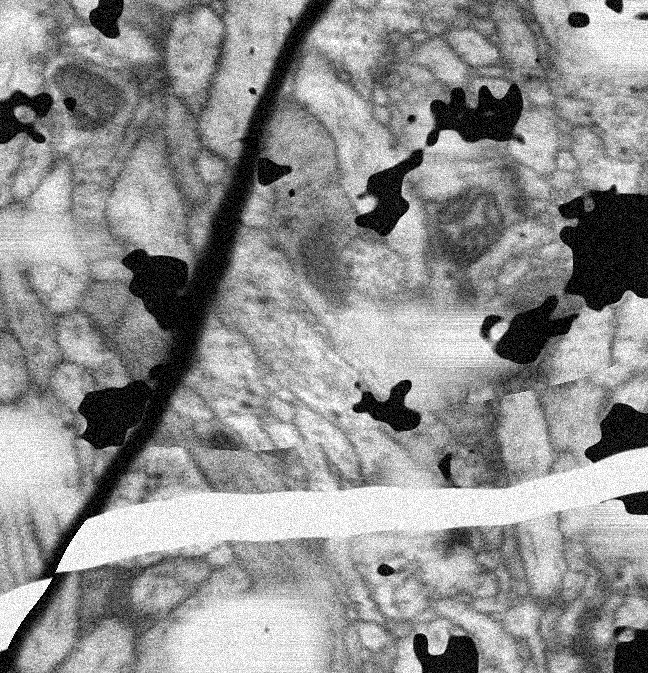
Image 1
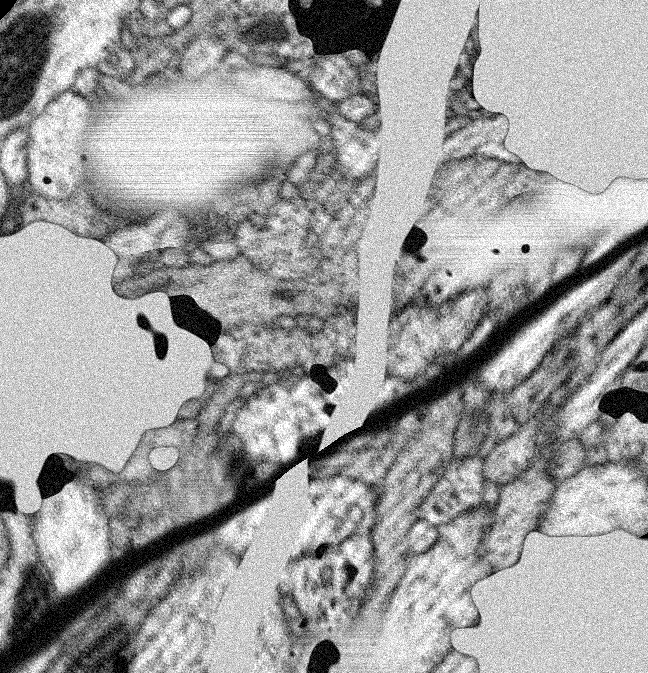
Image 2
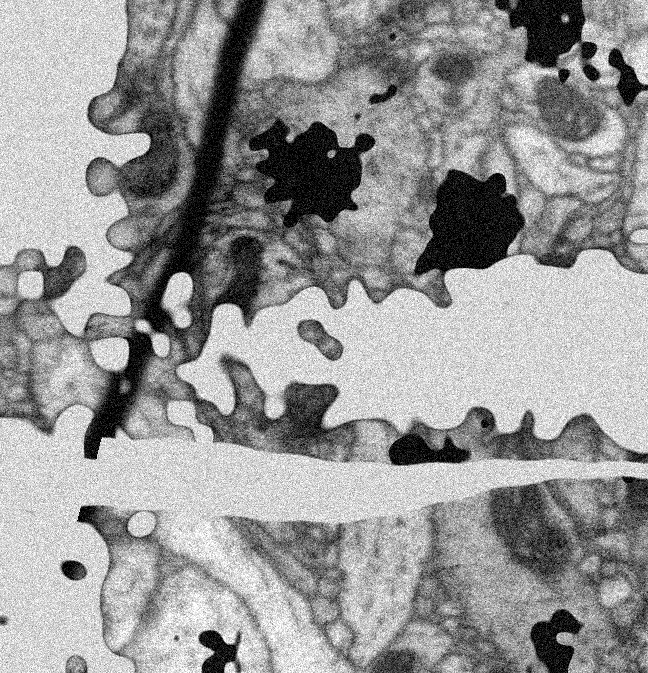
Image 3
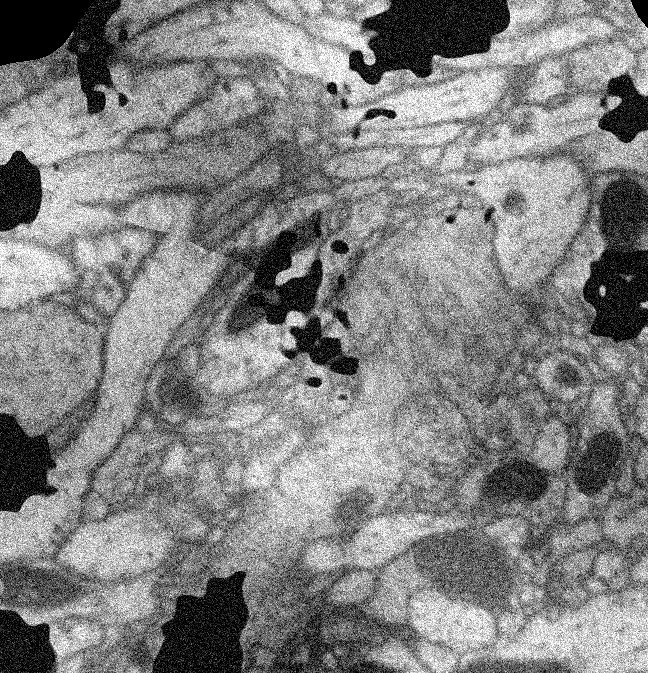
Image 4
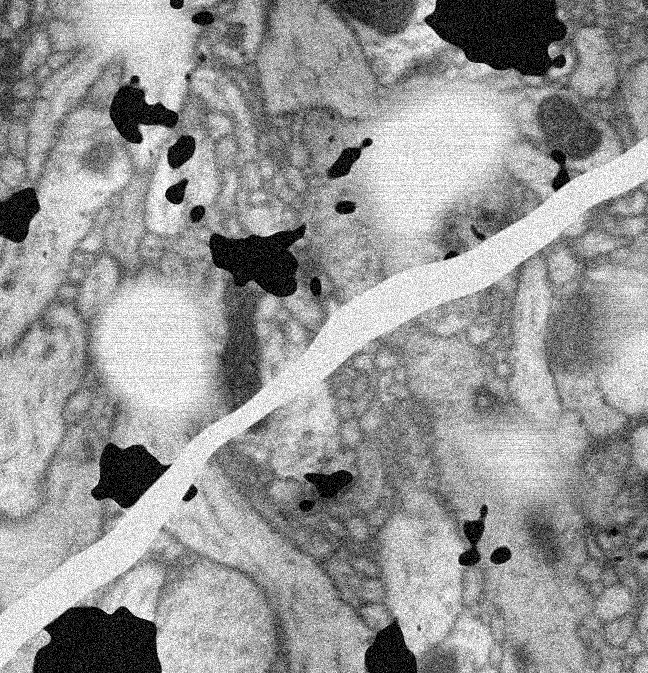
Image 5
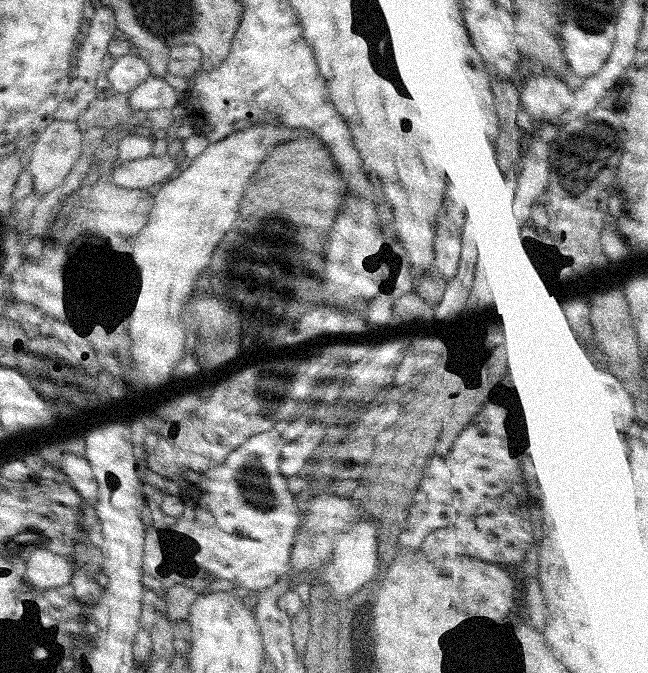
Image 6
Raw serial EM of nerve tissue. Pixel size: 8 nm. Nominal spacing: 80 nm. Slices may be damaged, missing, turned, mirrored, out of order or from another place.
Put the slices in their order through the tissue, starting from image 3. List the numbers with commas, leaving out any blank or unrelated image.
3, 5, 4, 2, 1, 6

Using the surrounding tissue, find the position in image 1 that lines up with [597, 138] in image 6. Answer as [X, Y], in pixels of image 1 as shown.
[75, 76]

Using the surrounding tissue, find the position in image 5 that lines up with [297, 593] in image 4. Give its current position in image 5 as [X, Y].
[547, 512]

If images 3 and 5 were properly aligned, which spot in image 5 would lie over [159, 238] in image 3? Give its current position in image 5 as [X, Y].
[101, 224]

